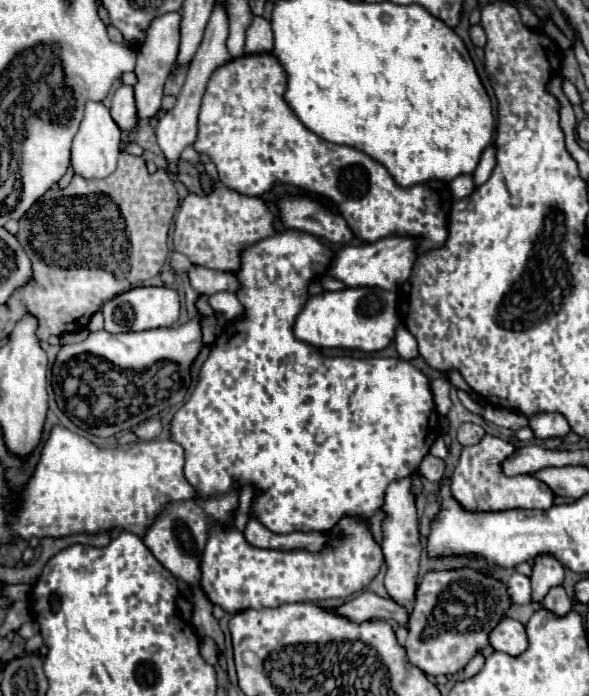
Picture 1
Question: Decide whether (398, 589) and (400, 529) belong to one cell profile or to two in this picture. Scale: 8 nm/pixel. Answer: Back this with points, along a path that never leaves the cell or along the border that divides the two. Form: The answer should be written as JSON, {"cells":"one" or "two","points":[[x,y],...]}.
{"cells":"one","points":[[392,561]]}

